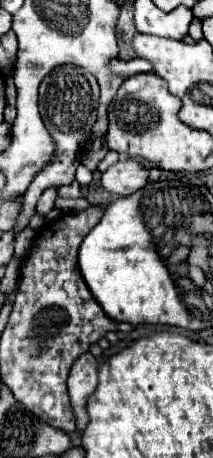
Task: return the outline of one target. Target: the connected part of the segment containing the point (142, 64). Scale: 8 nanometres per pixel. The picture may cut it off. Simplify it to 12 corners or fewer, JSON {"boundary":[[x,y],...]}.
{"boundary":[[112,59],[109,68],[128,78],[141,72],[152,72],[153,66],[146,60],[130,61]]}

